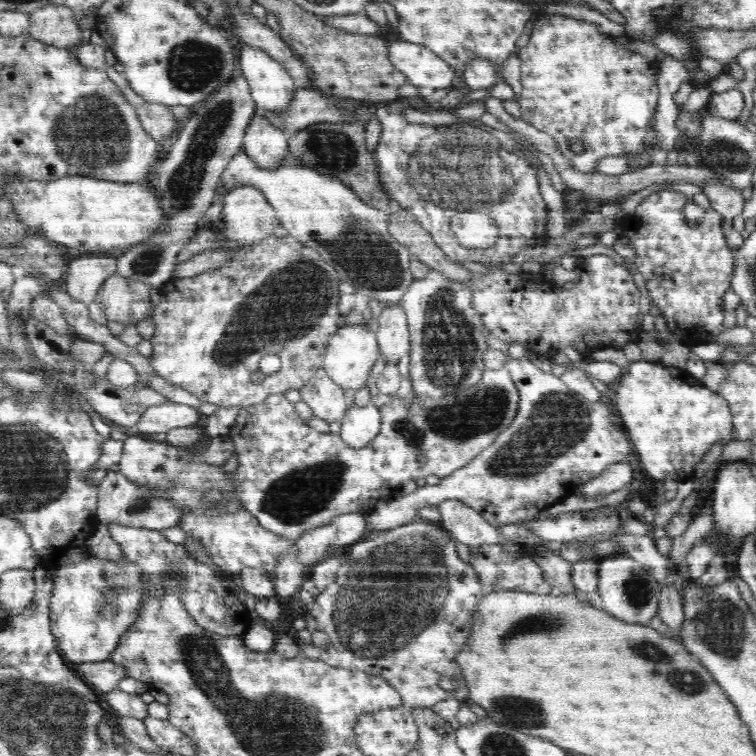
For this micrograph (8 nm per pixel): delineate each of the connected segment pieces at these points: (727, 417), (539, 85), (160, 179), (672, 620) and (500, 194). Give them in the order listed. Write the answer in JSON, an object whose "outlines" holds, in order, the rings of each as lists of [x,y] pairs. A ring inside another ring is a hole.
{"outlines":[[[[647,361],[633,362],[625,369],[616,388],[616,410],[622,418],[634,451],[638,452],[641,466],[654,480],[690,479],[696,464],[714,444],[730,442],[734,434],[734,421],[727,401],[706,389],[697,380],[675,372],[671,367]]],[[[548,14],[536,20],[530,42],[519,49],[518,54],[522,83],[518,99],[521,106],[520,118],[553,138],[556,148],[576,171],[582,174],[596,173],[598,160],[602,160],[604,156],[624,157],[642,148],[657,110],[657,74],[662,60],[650,60],[641,54],[634,54],[632,50],[624,50],[617,43],[616,37],[600,34],[598,27],[592,23],[564,15]],[[572,141],[582,141],[586,154],[572,156],[568,152]]],[[[243,75],[232,78],[226,85],[210,94],[185,121],[178,139],[165,159],[156,165],[156,194],[160,196],[164,226],[146,242],[130,246],[118,253],[115,274],[161,287],[169,282],[176,257],[197,228],[196,223],[210,208],[219,190],[220,177],[230,165],[230,158],[243,148],[243,138],[255,112],[249,84]]],[[[661,585],[659,594],[659,605],[657,617],[672,629],[671,637],[679,641],[679,630],[681,629],[685,611],[683,606],[682,592],[674,585]]],[[[397,99],[376,105],[375,114],[382,126],[381,137],[375,150],[381,187],[385,192],[391,194],[392,200],[413,215],[432,235],[434,242],[451,261],[459,265],[468,261],[478,262],[478,264],[501,264],[510,262],[516,254],[529,246],[546,244],[549,206],[540,195],[537,172],[530,162],[503,148],[494,135],[481,128],[478,128],[480,134],[472,134],[472,128],[464,130],[464,128],[451,128],[444,125],[435,127],[416,125],[408,123],[402,115],[404,109],[410,108],[405,101]],[[460,210],[482,211],[487,215],[494,214],[493,220],[498,222],[498,242],[495,242],[493,247],[486,249],[470,249],[460,245],[450,225],[450,218]]]]}

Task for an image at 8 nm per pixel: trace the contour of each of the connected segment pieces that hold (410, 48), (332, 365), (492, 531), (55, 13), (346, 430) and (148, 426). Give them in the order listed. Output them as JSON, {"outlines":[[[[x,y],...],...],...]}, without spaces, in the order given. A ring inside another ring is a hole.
{"outlines":[[[[400,39],[387,48],[396,70],[406,75],[408,87],[427,86],[434,90],[451,86],[455,69],[424,45]]],[[[351,318],[344,327],[339,328],[329,340],[323,356],[323,368],[328,377],[340,387],[341,391],[358,391],[368,384],[372,367],[378,361],[379,346],[375,332],[369,330],[360,318]]],[[[446,500],[439,505],[440,517],[438,523],[450,535],[450,538],[455,542],[460,542],[464,546],[468,546],[471,550],[476,550],[482,544],[499,544],[505,536],[500,534],[498,526],[492,526],[489,522],[483,519],[480,513],[472,508],[464,505],[458,500]]],[[[50,4],[34,10],[27,35],[40,43],[62,48],[75,48],[82,43],[82,30],[67,6]]],[[[353,406],[341,422],[341,440],[351,448],[365,448],[380,434],[382,419],[376,406]]],[[[168,401],[146,410],[138,422],[137,432],[150,436],[155,433],[168,434],[183,427],[196,427],[200,415],[200,412],[190,406]]]]}

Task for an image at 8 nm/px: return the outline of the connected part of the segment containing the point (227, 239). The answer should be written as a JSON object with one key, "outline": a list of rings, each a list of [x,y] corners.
{"outline":[[[240,185],[224,192],[223,196],[221,217],[212,222],[219,241],[235,246],[252,245],[274,235],[274,227],[278,225],[277,213],[262,191],[252,185]]]}

